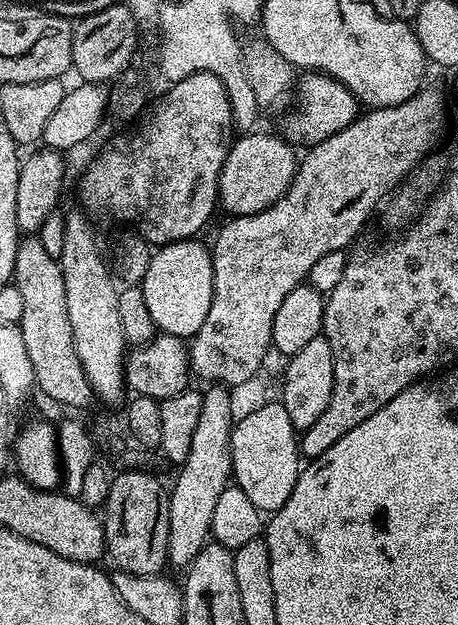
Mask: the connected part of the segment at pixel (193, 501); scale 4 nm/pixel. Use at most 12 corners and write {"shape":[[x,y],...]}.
{"shape":[[202,391],[189,456],[169,490],[167,561],[212,537],[232,481],[231,394]]}

